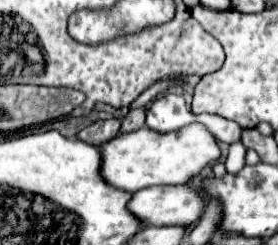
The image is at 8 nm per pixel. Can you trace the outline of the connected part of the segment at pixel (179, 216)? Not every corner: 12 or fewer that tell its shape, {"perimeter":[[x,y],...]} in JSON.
{"perimeter":[[187,185],[135,191],[129,211],[143,225],[189,225],[205,207]]}

